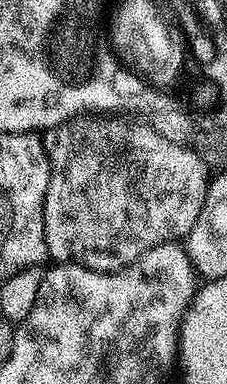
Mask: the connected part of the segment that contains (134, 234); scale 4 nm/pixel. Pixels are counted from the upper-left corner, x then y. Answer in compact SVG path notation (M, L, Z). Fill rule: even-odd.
M86 112L44 131L43 141L45 143L45 155L49 161L49 179L47 180L43 224L45 225L47 252L54 263L75 262L83 268L112 274L114 270L121 270L135 260L139 260L139 256L151 252L151 248L155 248L159 244L188 238L191 228L195 228L195 220L199 220L199 208L203 208L203 200L207 196L211 177L211 170L205 167L204 160L199 156L201 154L196 149L165 139L159 131L153 129L152 125L145 123L144 126L141 122L128 122L125 118L128 117L102 116L97 112Z

